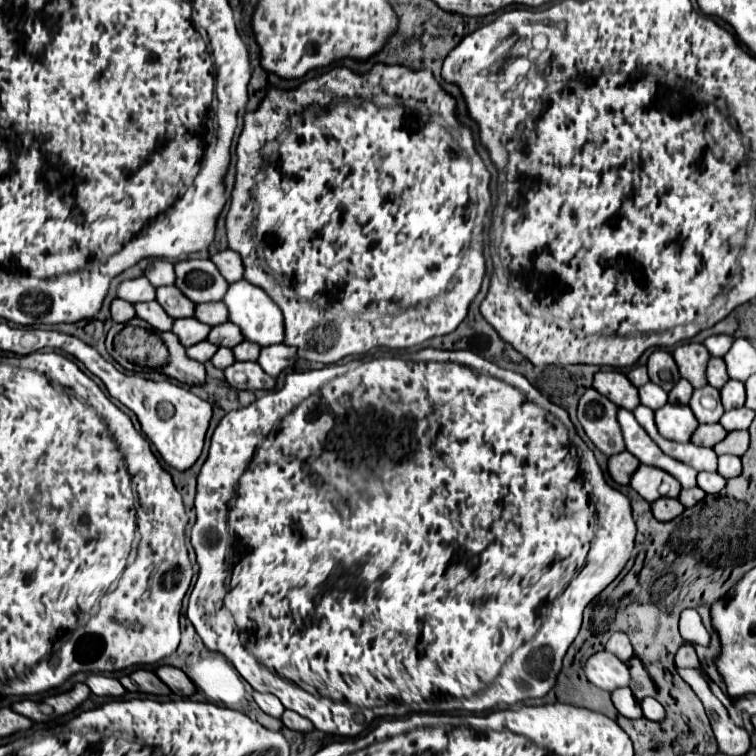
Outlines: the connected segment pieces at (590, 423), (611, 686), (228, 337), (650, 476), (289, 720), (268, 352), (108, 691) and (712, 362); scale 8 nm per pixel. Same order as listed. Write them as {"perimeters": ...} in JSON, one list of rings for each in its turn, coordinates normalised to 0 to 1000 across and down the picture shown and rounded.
{"perimeters":[[[[776,515],[766,528],[766,560],[787,591],[803,604],[827,597],[821,567],[816,560],[816,536],[787,515]]],[[[792,861],[776,872],[774,896],[782,906],[798,914],[813,914],[819,909],[829,909],[835,901],[829,880],[803,861]]],[[[300,425],[300,427],[279,433],[274,451],[282,454],[282,456],[287,456],[287,459],[303,459],[303,462],[308,462],[313,454],[321,451],[321,443],[319,443],[319,438],[316,438],[313,430],[308,430],[308,427]]],[[[845,615],[843,623],[837,626],[832,642],[858,665],[874,656],[896,657],[901,649],[901,642],[890,628],[885,628],[882,623],[877,623],[872,618],[858,618],[858,615]]],[[[377,940],[374,948],[372,948],[372,954],[377,956],[377,962],[382,962],[382,964],[388,964],[388,967],[398,967],[398,970],[414,967],[411,954],[406,954],[403,948],[398,948],[398,946],[390,943],[390,940]]],[[[374,454],[353,456],[353,459],[345,462],[340,480],[348,485],[351,493],[356,493],[358,499],[366,499],[377,485],[388,483],[388,478],[390,478],[390,464],[393,464],[393,462],[388,462],[388,459],[382,459],[382,456],[374,456]]],[[[118,893],[115,901],[118,911],[126,917],[126,919],[134,919],[134,922],[160,922],[165,917],[163,906],[149,898],[149,896],[139,896],[139,893]]],[[[940,472],[935,480],[935,507],[946,515],[954,515],[964,504],[964,496],[959,491],[959,478],[951,472]]]]}

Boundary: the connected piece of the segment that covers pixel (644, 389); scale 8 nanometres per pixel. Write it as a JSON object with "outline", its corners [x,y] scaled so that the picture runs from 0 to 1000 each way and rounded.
{"outline":[[[861,504],[845,512],[845,525],[848,525],[848,533],[856,536],[858,541],[864,541],[864,544],[882,533],[882,520],[872,509],[866,509]]]}

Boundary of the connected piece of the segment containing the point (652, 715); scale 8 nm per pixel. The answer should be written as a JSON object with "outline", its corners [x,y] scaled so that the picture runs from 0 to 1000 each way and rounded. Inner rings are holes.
{"outline":[[[856,922],[848,927],[848,938],[851,938],[851,946],[861,954],[877,954],[880,951],[880,935],[864,925],[864,922]]]}

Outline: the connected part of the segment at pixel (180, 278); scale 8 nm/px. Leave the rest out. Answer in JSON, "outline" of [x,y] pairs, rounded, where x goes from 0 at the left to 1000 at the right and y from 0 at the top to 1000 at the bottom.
{"outline":[[[245,343],[231,345],[231,380],[258,401],[292,398],[303,374],[292,366],[282,345],[276,343]]]}

